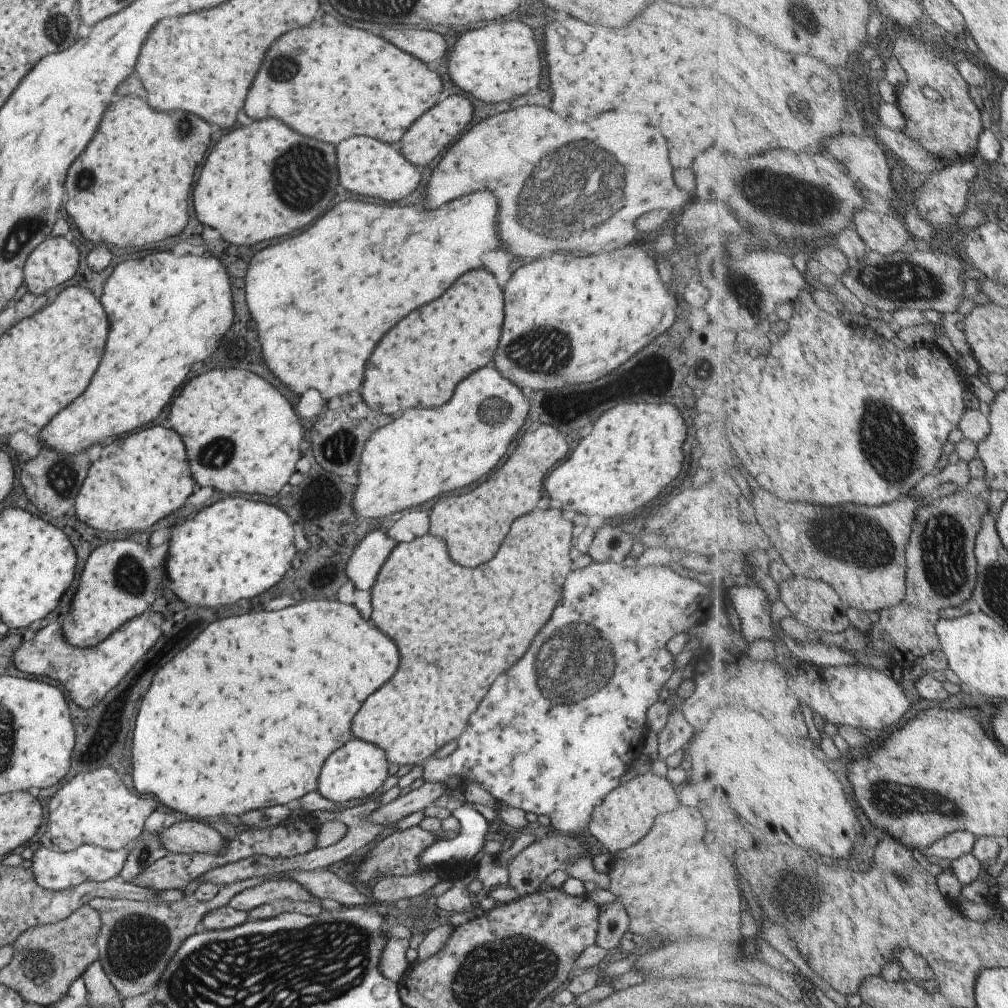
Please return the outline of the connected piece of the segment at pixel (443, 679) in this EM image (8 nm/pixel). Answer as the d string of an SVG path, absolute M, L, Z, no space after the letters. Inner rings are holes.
M561 508L533 510L519 516L513 520L499 552L477 568L453 564L445 552L443 540L433 538L433 535L395 543L369 592L373 608L371 620L397 644L399 666L375 694L365 698L351 720L351 732L361 740L377 744L385 751L388 762L394 762L399 767L404 764L420 766L445 742L455 740L465 730L469 714L475 710L483 692L487 692L493 676L499 676L505 672L505 666L513 666L519 660L535 632L551 616L551 610L559 600L561 584L571 570L571 526L571 522L561 517ZM453 652L461 656L455 662ZM445 656L449 656L451 662L445 660Z

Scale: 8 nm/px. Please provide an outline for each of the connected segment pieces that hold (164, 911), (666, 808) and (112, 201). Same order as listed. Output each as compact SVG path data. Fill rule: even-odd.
M253 877L218 888L213 898L206 901L181 898L178 901L130 901L95 897L87 904L98 913L100 929L96 936L98 961L103 972L122 998L131 998L149 992L156 986L167 963L191 935L204 914L227 905L232 896L247 887L262 882L264 877Z
M652 772L635 775L629 781L616 786L605 795L605 798L593 807L587 832L595 838L599 847L605 847L611 856L620 850L632 847L641 840L652 827L653 821L661 813L668 813L680 805L677 795L677 787L666 778L655 775Z
M127 95L115 99L101 116L93 140L73 160L65 176L65 214L89 242L103 242L119 248L147 246L179 234L187 224L187 196L193 172L209 146L209 124L187 112L157 112L144 99Z

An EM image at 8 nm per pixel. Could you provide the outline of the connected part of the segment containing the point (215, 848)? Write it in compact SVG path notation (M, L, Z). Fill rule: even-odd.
M177 821L158 833L162 847L169 853L219 855L228 848L228 840L204 821Z

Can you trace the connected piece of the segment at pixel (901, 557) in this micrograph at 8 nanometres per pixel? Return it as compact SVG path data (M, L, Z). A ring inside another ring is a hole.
M744 483L743 488L751 517L772 538L781 561L794 576L828 582L849 608L880 613L903 602L907 594L906 550L917 509L927 499L915 501L904 496L888 505L821 508L817 504L780 499L763 486Z

